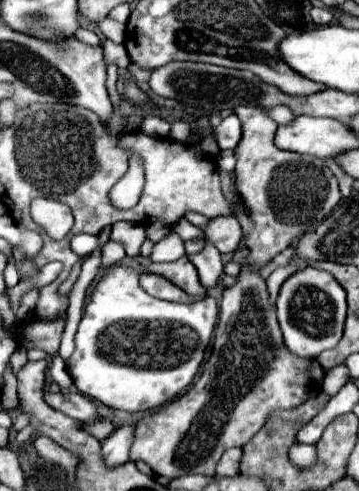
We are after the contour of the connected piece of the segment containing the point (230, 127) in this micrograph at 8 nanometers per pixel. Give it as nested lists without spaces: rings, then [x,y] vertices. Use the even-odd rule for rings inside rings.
[[[234,113],[228,115],[226,119],[222,119],[222,123],[218,127],[214,127],[212,133],[218,137],[220,149],[234,149],[238,145],[238,141],[242,139],[242,127]]]

